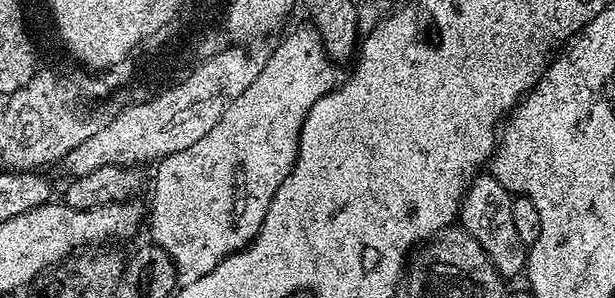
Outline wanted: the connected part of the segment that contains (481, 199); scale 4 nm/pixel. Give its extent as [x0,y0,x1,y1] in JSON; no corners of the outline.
[459,176,527,280]

